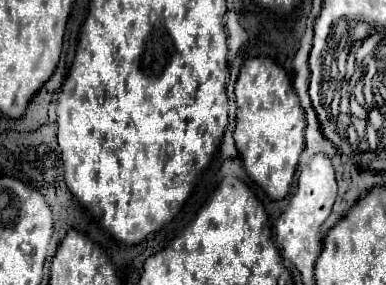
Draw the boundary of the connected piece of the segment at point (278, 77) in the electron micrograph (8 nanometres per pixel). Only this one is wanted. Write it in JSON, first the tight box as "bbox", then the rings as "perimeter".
{"bbox":[234,57,306,199],"perimeter":[[[270,57],[246,59],[242,63],[242,69],[240,69],[240,75],[236,81],[236,105],[238,105],[238,109],[236,109],[234,141],[236,141],[236,147],[240,151],[240,157],[244,161],[248,175],[268,193],[270,199],[286,197],[286,193],[292,185],[292,177],[294,177],[294,169],[298,165],[300,153],[304,151],[304,129],[306,129],[304,111],[300,107],[300,99],[296,97],[290,77]]]}

